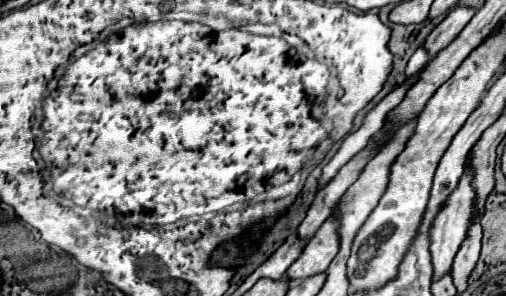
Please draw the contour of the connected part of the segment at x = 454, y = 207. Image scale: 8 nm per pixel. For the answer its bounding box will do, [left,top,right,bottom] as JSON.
[429,170,475,280]

